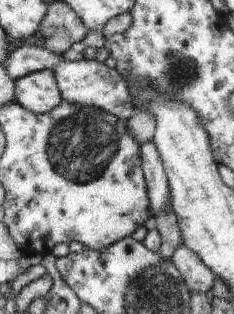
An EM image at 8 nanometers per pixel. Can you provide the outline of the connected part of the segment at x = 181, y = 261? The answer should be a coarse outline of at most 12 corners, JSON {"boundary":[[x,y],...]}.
{"boundary":[[185,244],[171,257],[189,292],[205,294],[215,275]]}

